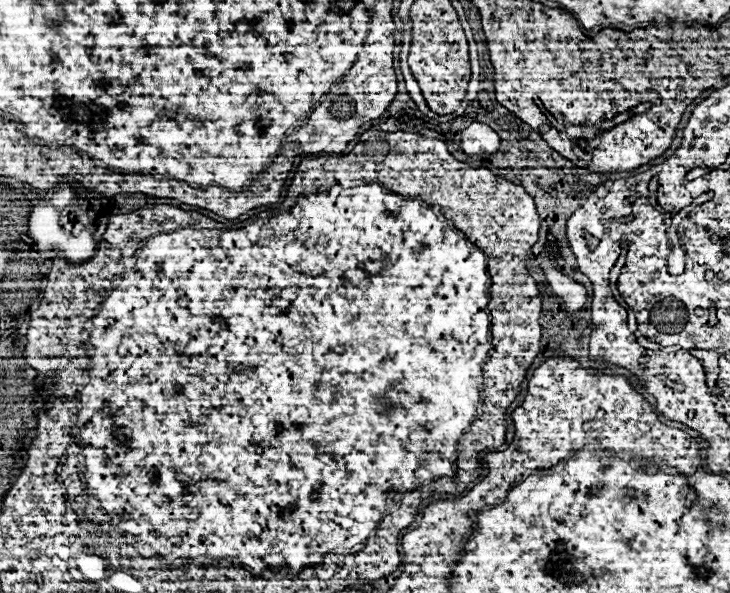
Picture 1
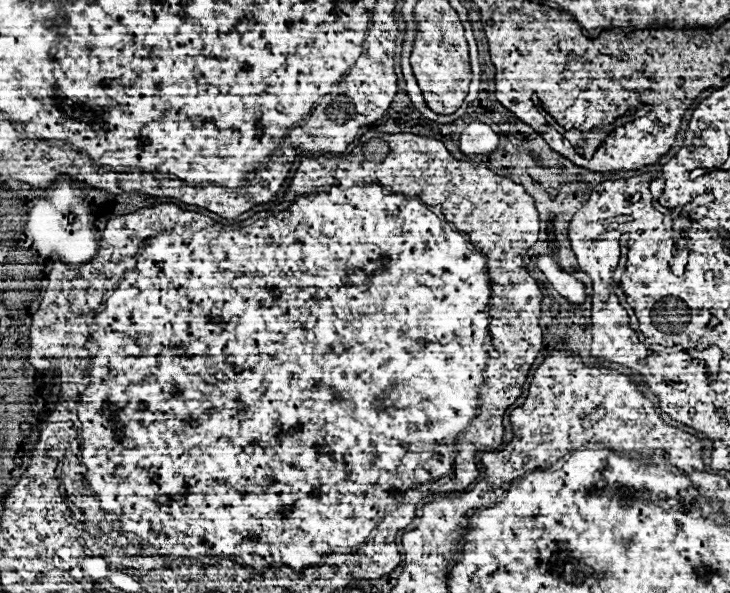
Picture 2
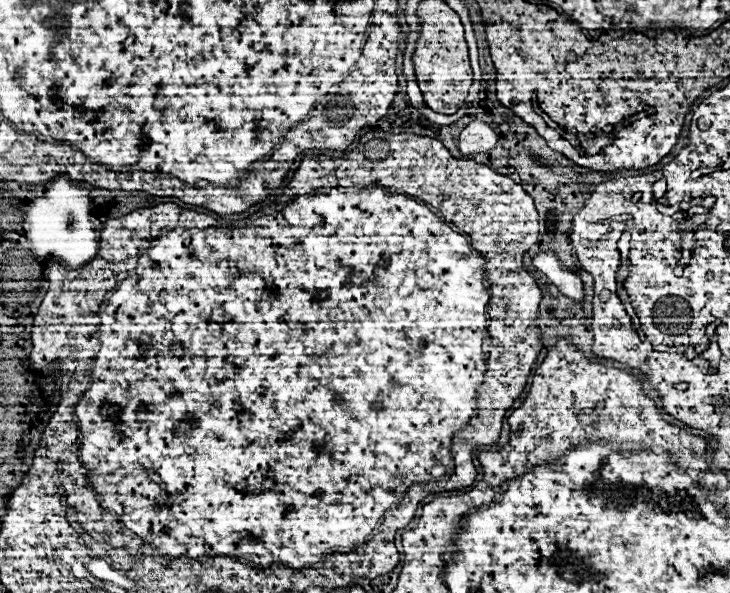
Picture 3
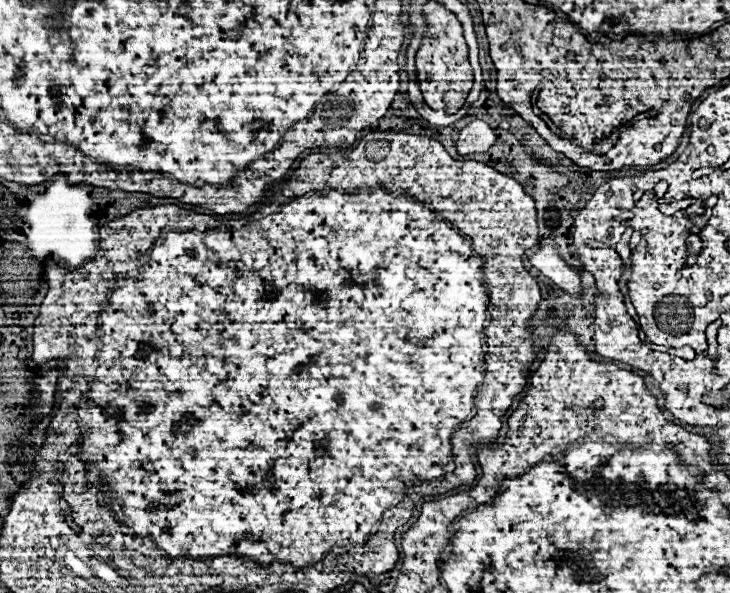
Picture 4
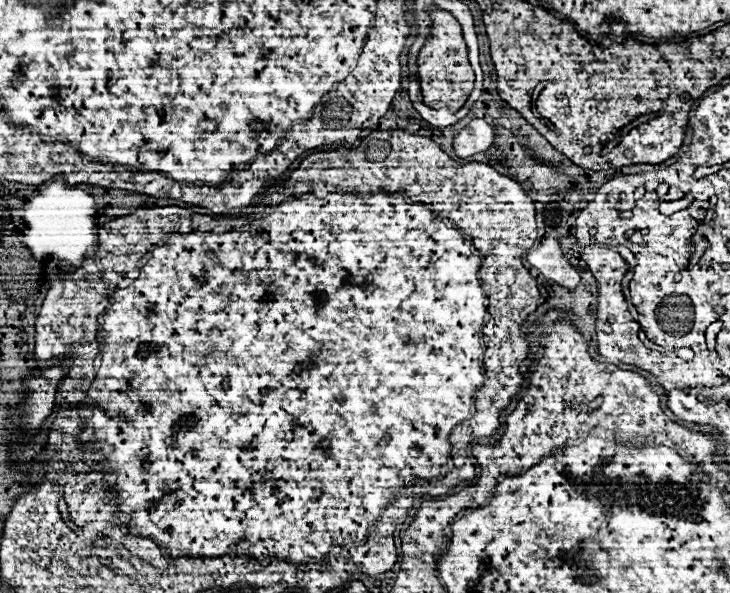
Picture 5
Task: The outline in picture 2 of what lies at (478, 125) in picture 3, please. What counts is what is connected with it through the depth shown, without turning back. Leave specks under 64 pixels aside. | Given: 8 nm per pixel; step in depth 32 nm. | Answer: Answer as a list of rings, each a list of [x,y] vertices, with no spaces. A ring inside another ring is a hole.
[[[472,122],[460,134],[460,150],[464,154],[490,154],[498,146],[498,134],[484,122]]]

